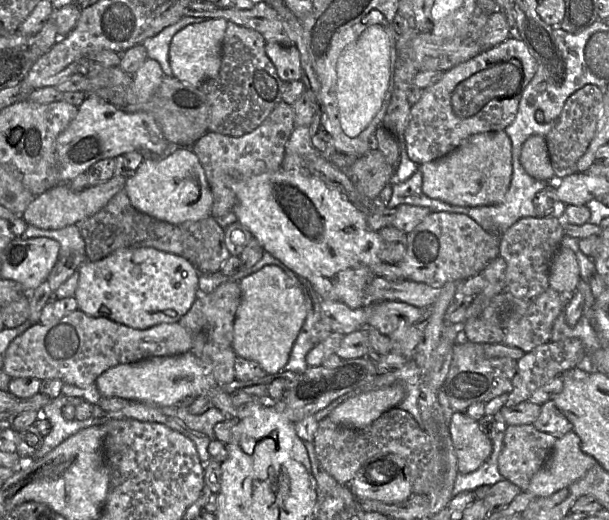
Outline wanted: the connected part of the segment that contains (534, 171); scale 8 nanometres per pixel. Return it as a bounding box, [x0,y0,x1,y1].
[520,135,556,182]

